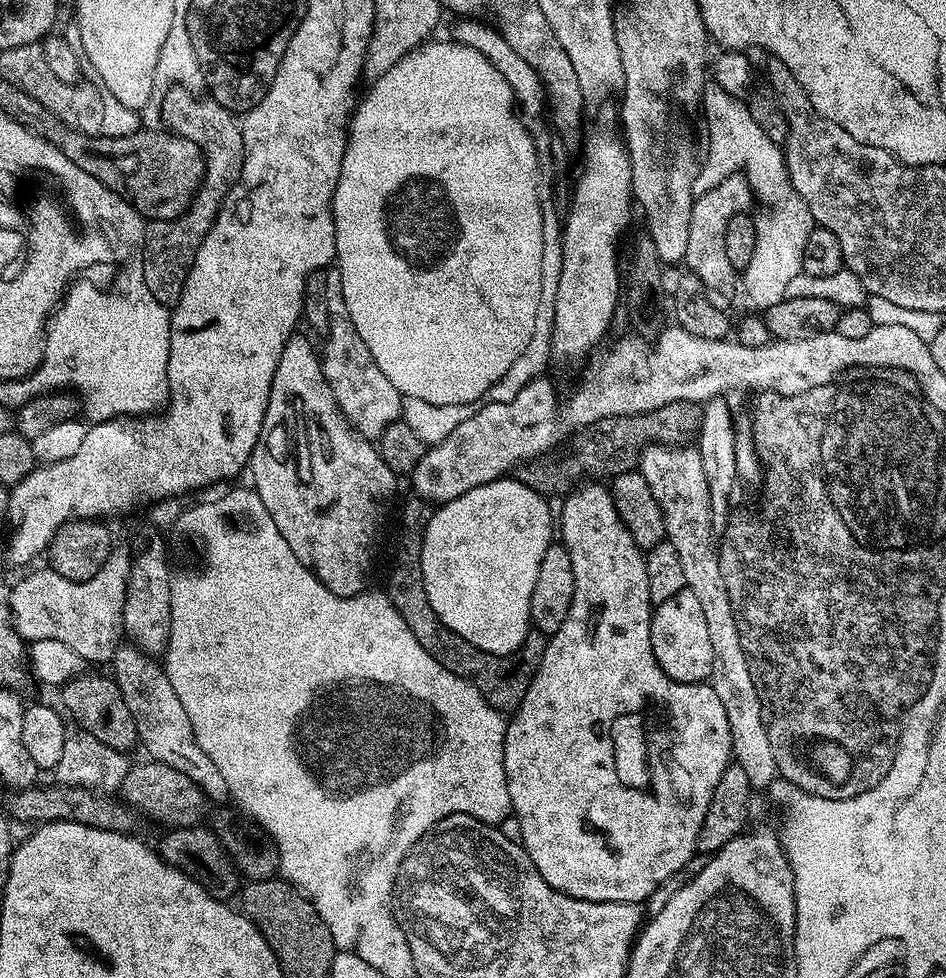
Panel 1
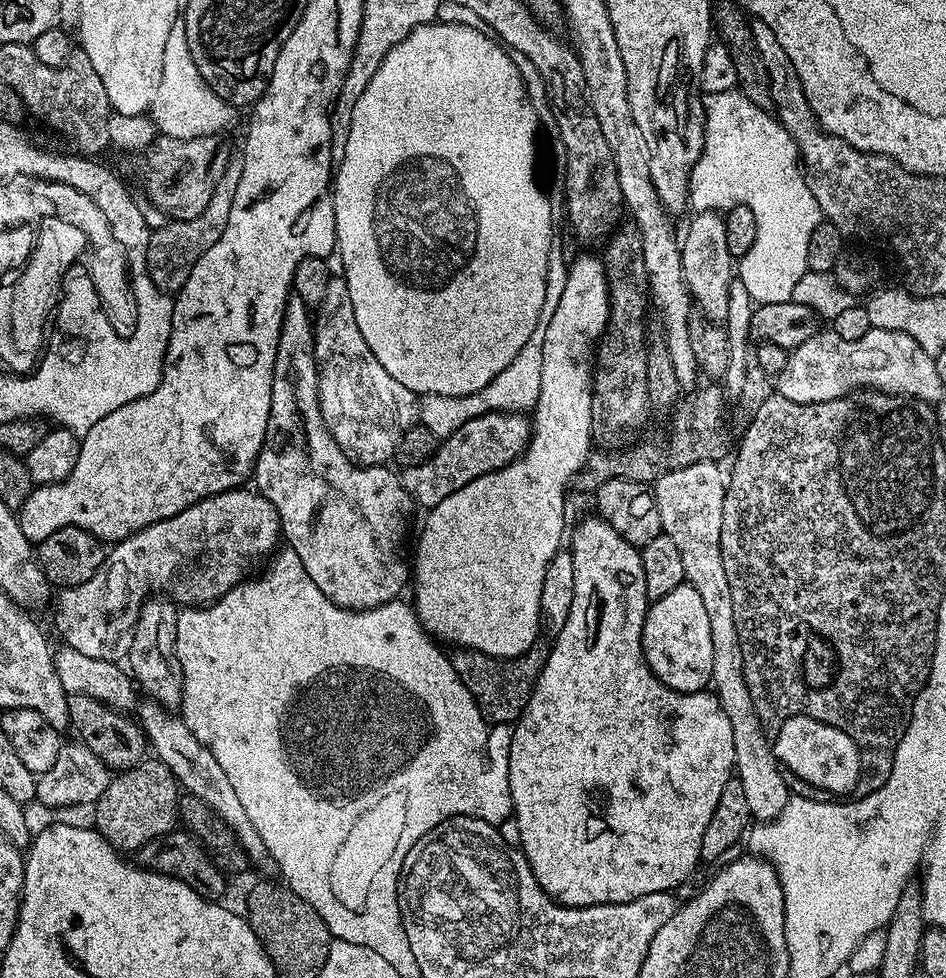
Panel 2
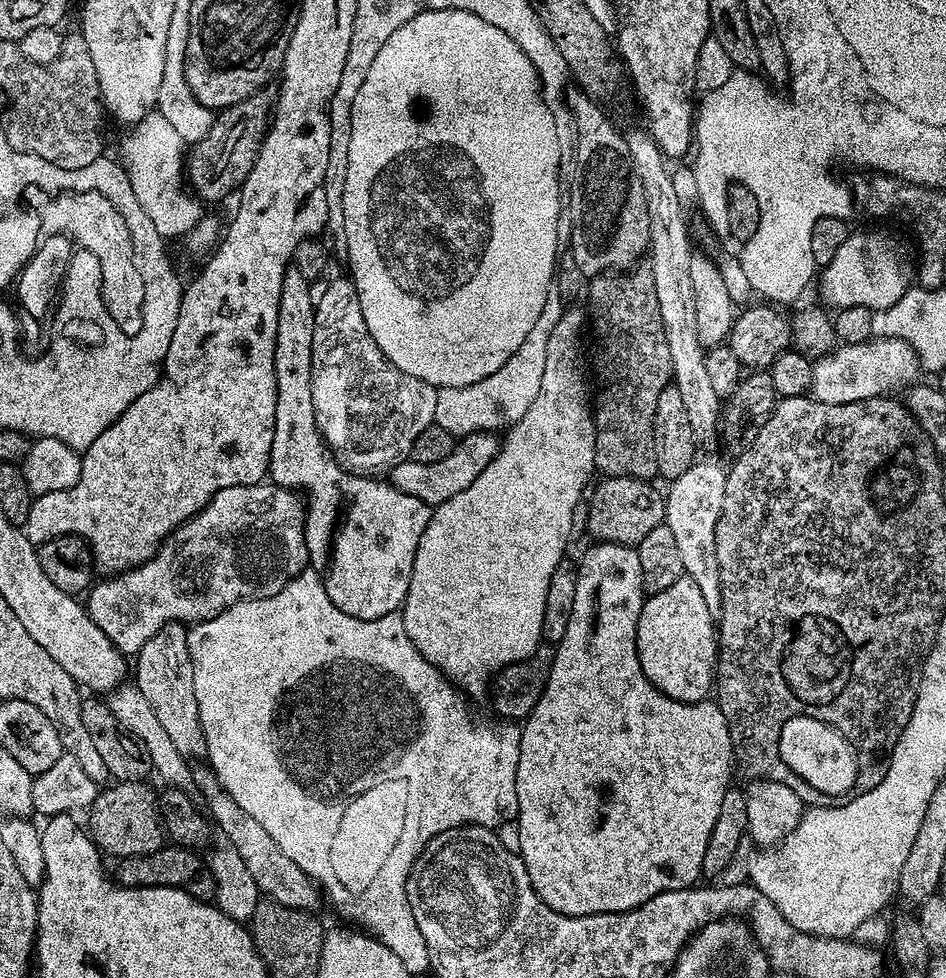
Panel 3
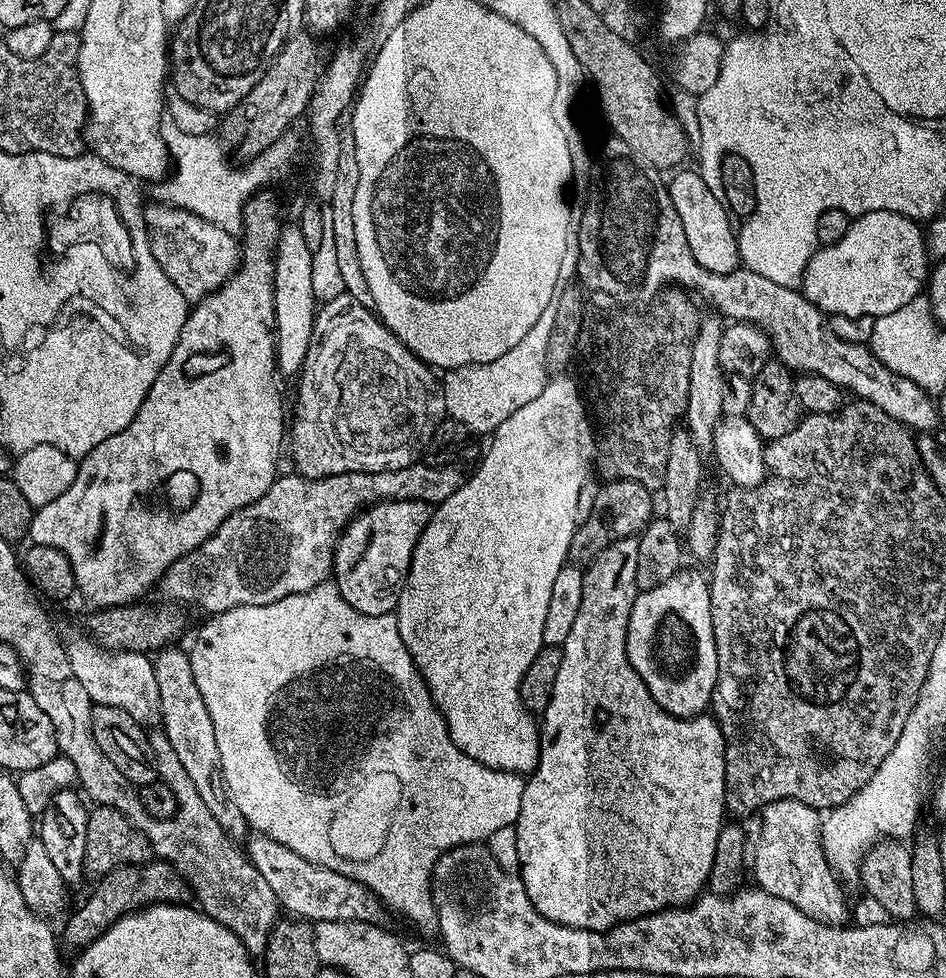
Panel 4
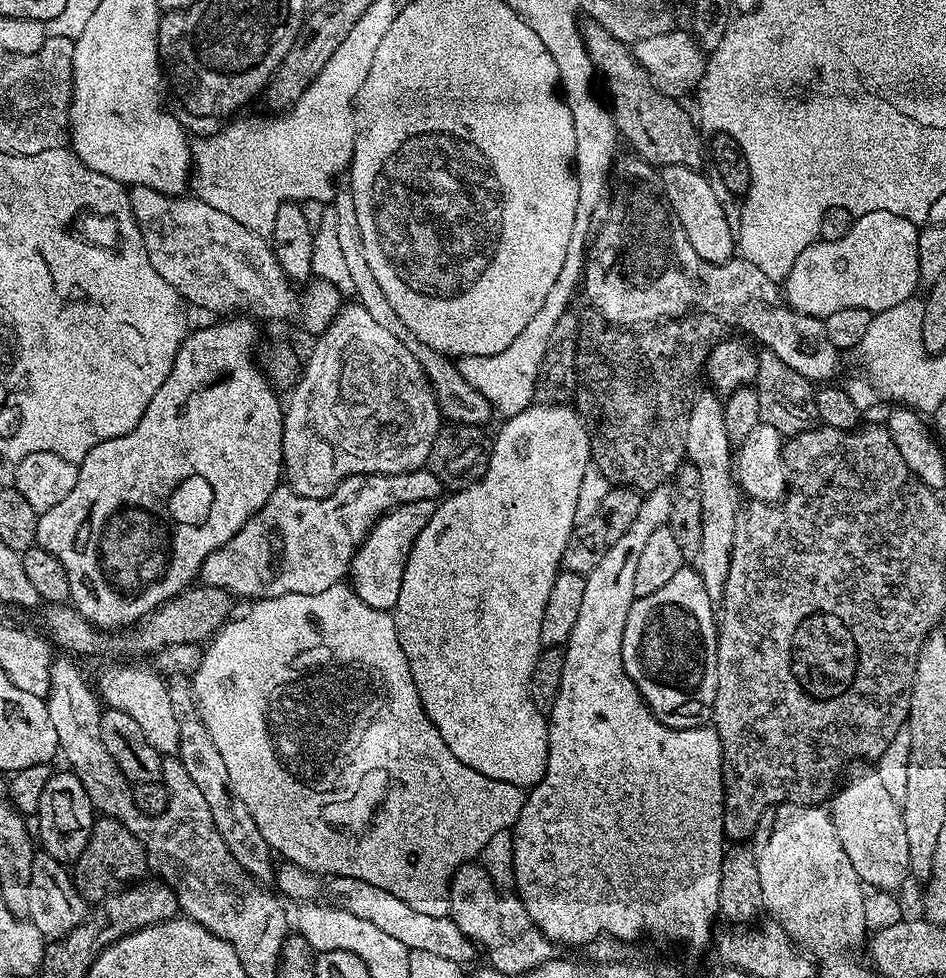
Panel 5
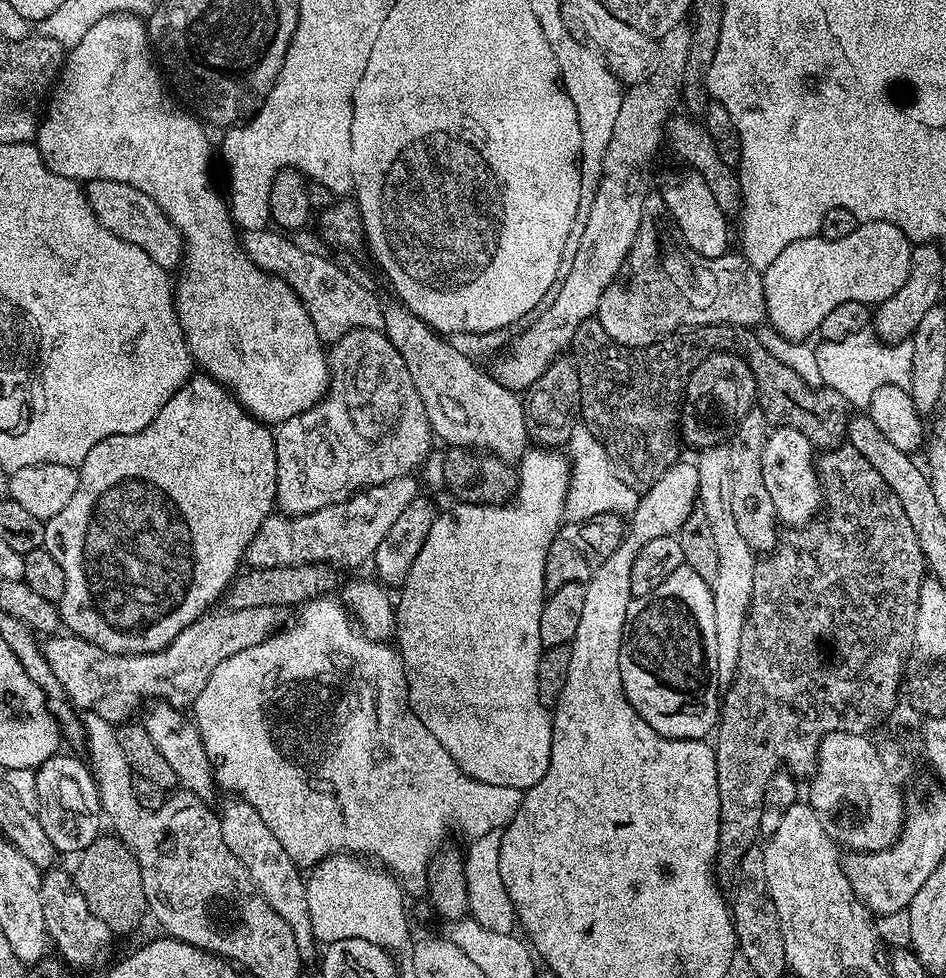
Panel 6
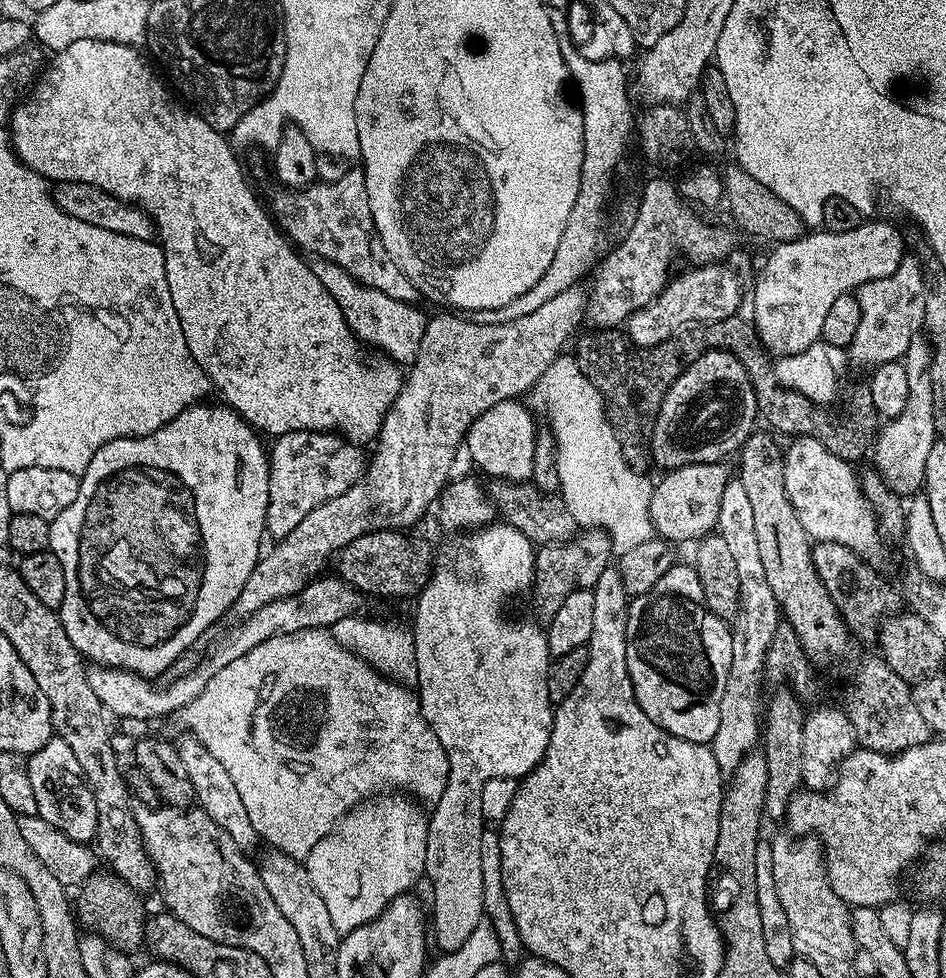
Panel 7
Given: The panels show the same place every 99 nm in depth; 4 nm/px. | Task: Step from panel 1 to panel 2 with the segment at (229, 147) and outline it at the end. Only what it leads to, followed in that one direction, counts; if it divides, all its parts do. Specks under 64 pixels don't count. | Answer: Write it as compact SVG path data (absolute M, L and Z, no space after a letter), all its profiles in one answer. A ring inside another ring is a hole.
M225 178L218 182L214 190L214 198L210 198L210 206L198 218L193 220L173 219L172 224L164 224L161 228L153 227L148 237L148 249L146 258L148 259L148 270L152 273L157 284L165 290L179 290L186 282L194 262L218 242L222 230L226 226L228 217L229 200L234 187L231 179Z

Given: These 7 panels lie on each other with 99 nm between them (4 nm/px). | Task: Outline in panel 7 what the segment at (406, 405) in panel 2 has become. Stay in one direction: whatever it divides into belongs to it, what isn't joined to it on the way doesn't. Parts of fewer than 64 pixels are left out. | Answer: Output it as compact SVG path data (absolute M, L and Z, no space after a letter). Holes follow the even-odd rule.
M287 432L284 436L275 437L273 446L270 448L270 459L268 469L270 470L270 486L268 487L268 505L266 506L266 518L264 526L269 537L273 536L273 541L279 542L310 514L322 502L330 498L338 498L355 480L359 480L364 474L366 467L366 456L359 452L357 445L351 440L344 439L343 436L330 432Z

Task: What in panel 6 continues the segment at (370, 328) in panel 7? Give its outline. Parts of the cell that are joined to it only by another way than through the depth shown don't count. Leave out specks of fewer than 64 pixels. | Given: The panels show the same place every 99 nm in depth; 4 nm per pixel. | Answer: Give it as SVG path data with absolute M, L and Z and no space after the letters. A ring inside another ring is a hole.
M265 230L262 232L244 232L242 236L242 247L248 257L255 262L262 271L278 276L288 281L293 290L299 294L301 302L308 307L310 318L314 322L316 332L326 342L341 340L347 332L355 328L380 328L384 323L384 304L379 300L366 285L360 280L355 280L344 268L339 268L332 260L327 260L327 255L318 253L307 253L296 245L280 230Z

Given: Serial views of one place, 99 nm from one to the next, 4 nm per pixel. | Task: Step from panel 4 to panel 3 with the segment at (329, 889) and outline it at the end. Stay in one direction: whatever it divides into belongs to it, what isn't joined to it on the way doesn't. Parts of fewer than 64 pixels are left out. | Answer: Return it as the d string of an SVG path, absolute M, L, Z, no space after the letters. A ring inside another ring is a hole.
M196 766L192 769L194 789L204 795L203 803L206 805L207 815L214 821L219 835L221 832L228 839L225 841L231 848L238 850L238 858L246 862L246 870L250 870L250 875L254 877L261 893L265 897L282 902L282 906L316 910L320 900L322 904L322 892L316 881L311 880L301 868L294 866L294 862L290 862L290 858L286 858L286 854L278 850L274 838L270 838L270 834L266 834L266 830L262 830L262 826L258 826L258 822L254 822L254 818L250 818L250 814L246 814L246 810L242 810L242 806L238 806L238 802L234 802L234 798L224 792L224 787L218 782L211 767L203 767Z

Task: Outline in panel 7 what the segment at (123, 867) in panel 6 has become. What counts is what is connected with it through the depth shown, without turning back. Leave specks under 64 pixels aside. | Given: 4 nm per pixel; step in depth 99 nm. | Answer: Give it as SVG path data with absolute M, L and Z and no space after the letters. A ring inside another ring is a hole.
M93 870L89 876L80 883L74 892L74 916L81 925L84 924L93 936L100 936L110 946L114 946L120 952L135 954L140 944L145 943L144 904L140 901L141 893L131 888L121 876L117 876L111 870Z

